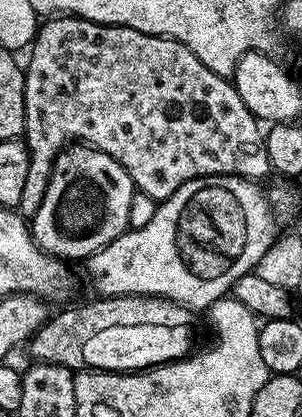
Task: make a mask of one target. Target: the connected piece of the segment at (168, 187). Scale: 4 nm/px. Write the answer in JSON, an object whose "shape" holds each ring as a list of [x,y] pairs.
{"shape":[[[52,16],[39,23],[36,37],[32,39],[28,62],[26,58],[26,69],[24,72],[24,99],[26,100],[26,120],[24,121],[23,141],[28,144],[28,172],[26,174],[26,185],[22,188],[22,200],[18,210],[21,215],[31,216],[38,212],[38,208],[44,199],[44,193],[48,187],[48,181],[52,175],[52,165],[55,164],[57,156],[65,146],[69,144],[83,144],[94,146],[97,150],[106,152],[132,178],[132,185],[139,193],[150,196],[157,204],[164,202],[182,184],[186,184],[195,178],[205,178],[206,176],[218,176],[219,174],[233,174],[239,178],[251,178],[253,180],[264,180],[267,174],[273,173],[272,165],[268,159],[268,149],[264,143],[266,134],[262,129],[261,119],[256,118],[246,104],[242,104],[242,96],[238,96],[235,85],[228,78],[218,76],[186,48],[173,38],[163,38],[154,36],[146,32],[138,32],[134,28],[125,26],[107,26],[91,22],[85,18],[73,18],[71,16]]]}

